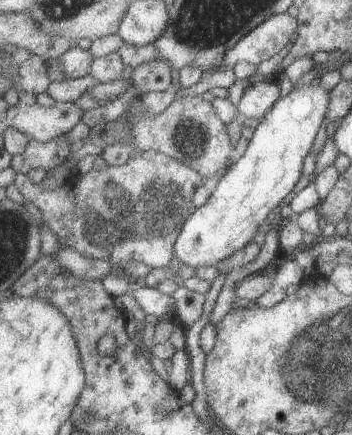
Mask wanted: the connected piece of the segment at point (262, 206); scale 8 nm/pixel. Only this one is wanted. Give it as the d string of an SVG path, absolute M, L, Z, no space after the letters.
M317 80L294 87L286 97L279 99L262 118L246 152L236 158L231 169L213 186L209 201L196 208L185 223L176 242L177 260L195 268L217 266L253 242L271 211L303 177L303 163L314 149L319 131L323 131L327 105L329 90L322 88Z

